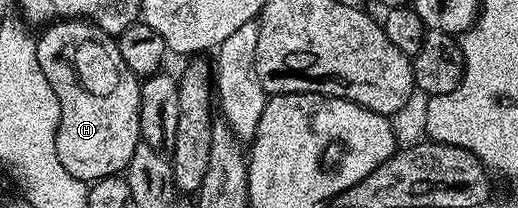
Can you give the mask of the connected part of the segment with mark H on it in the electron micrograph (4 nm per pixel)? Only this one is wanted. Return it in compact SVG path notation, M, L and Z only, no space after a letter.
M63 18L50 22L36 39L36 56L46 81L54 89L60 102L60 120L56 144L58 161L67 171L85 181L105 179L127 172L130 157L142 140L140 138L141 80L122 61L119 42L93 22L81 18Z

